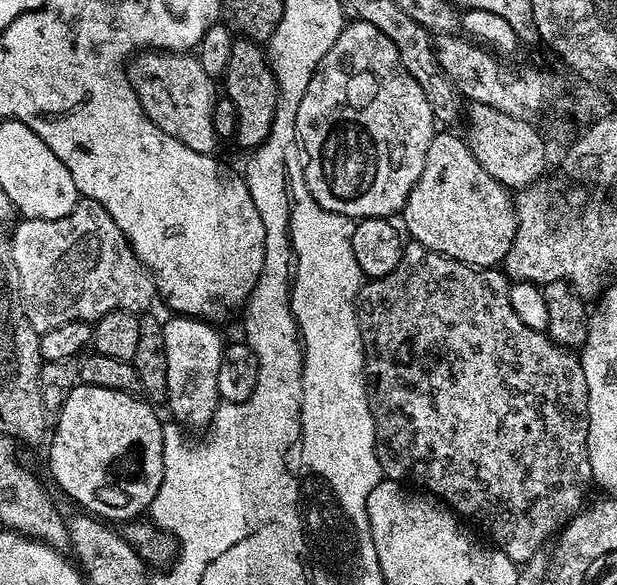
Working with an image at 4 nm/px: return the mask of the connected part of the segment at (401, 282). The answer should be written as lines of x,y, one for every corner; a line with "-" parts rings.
412,241
405,246
402,261
394,265
394,273
386,273
386,277
381,279
368,279
361,286
356,295
356,320
364,346
368,404
376,422
376,456
381,472
390,479
413,479
429,487
424,489
447,504
461,520
477,523
512,563
523,565
541,554
545,550
544,542
548,538
551,540
585,506
588,486
591,488
594,480
588,456
588,390
579,354
567,347
559,347
545,332
522,325
522,321
518,321
518,313
514,313
510,305
509,286
510,280
503,270
467,267
465,263
439,255

